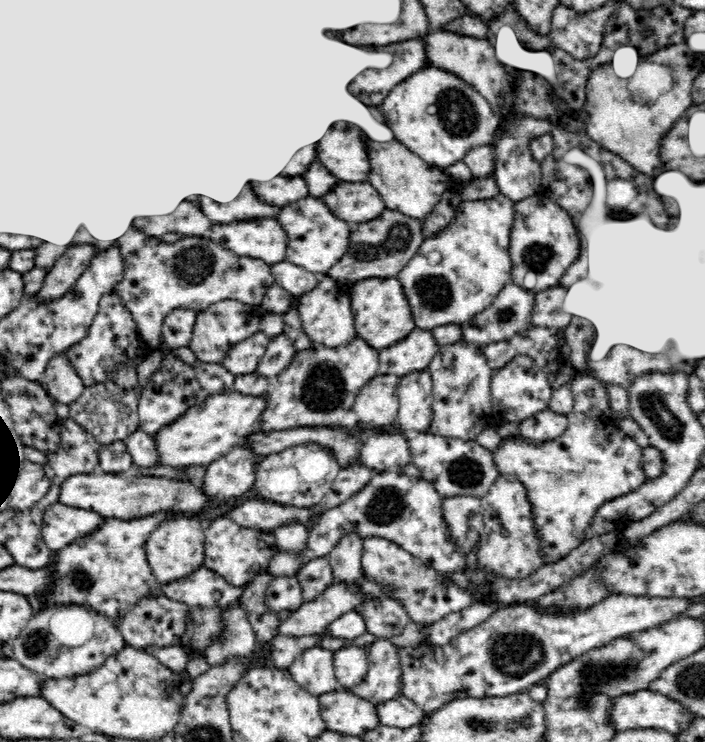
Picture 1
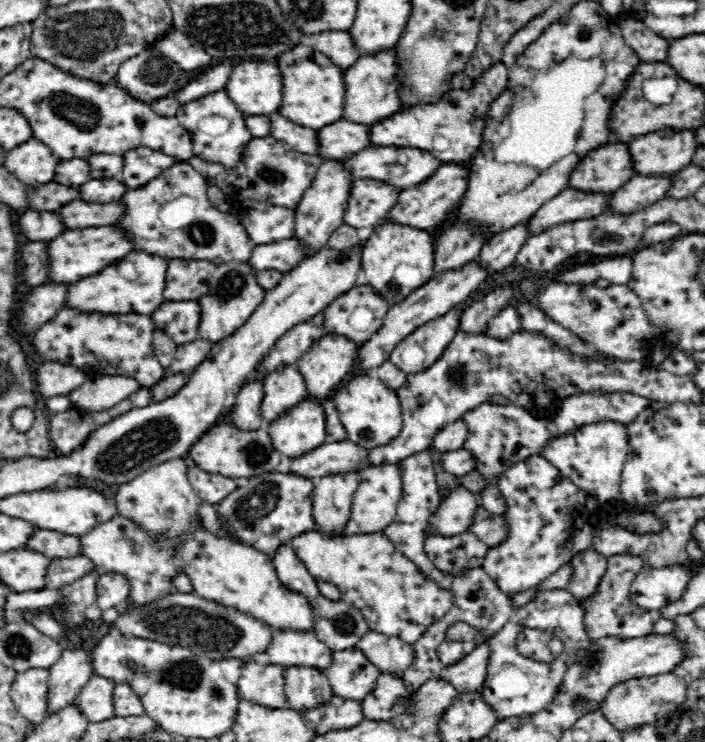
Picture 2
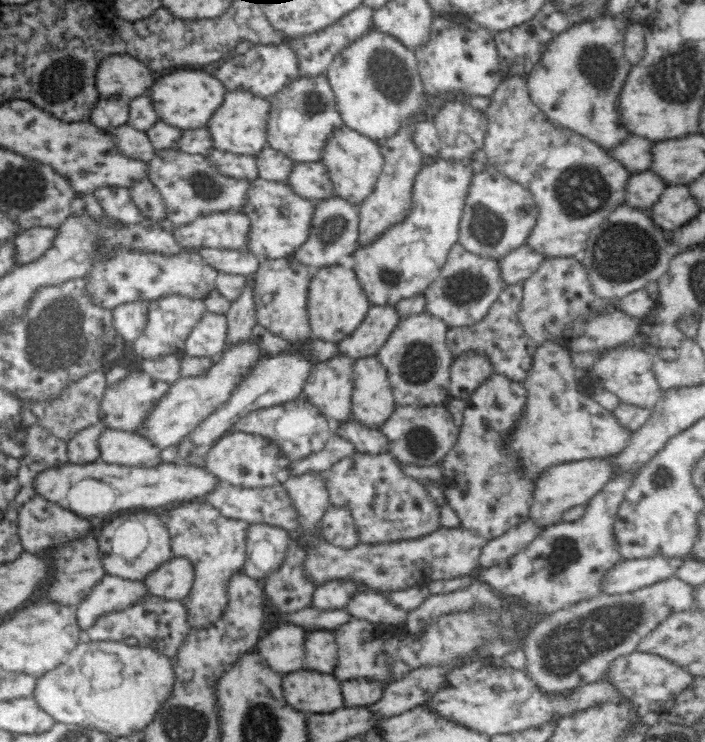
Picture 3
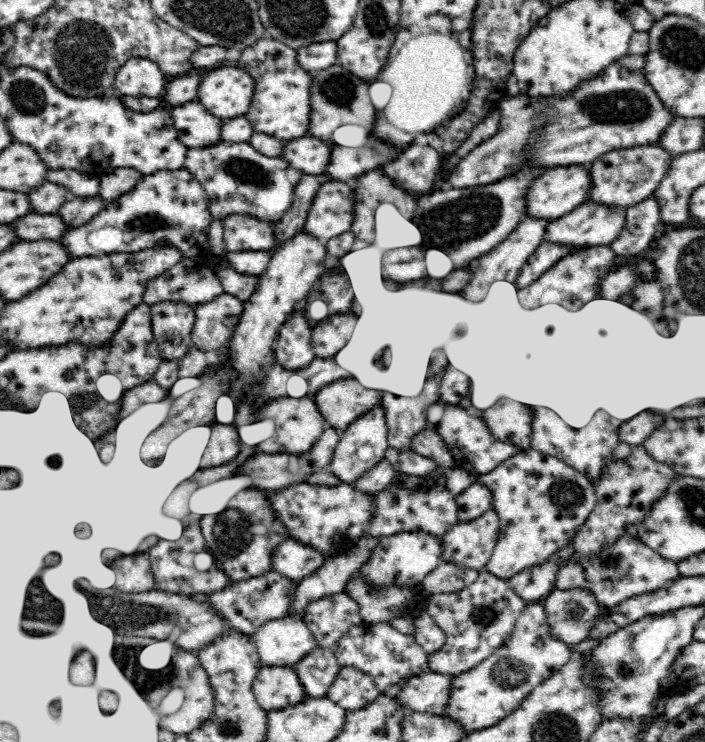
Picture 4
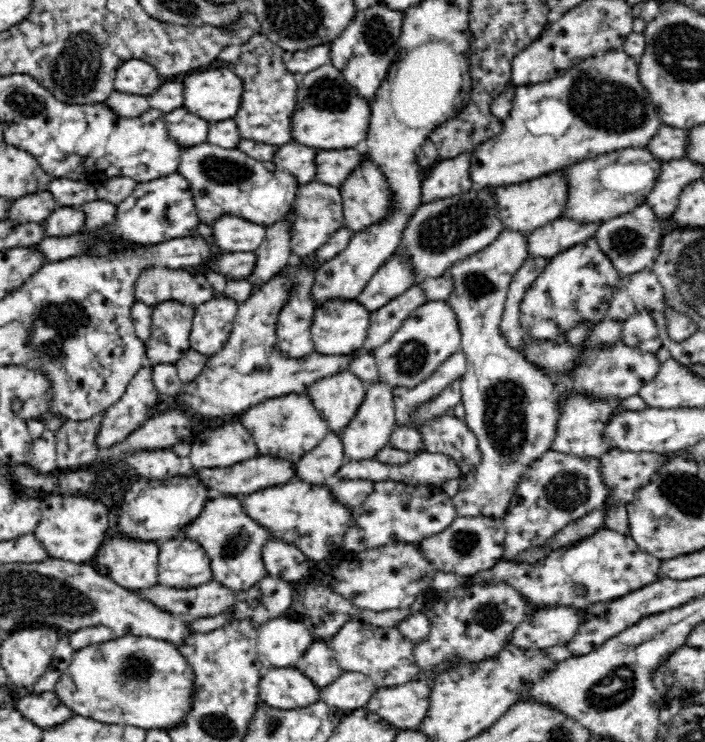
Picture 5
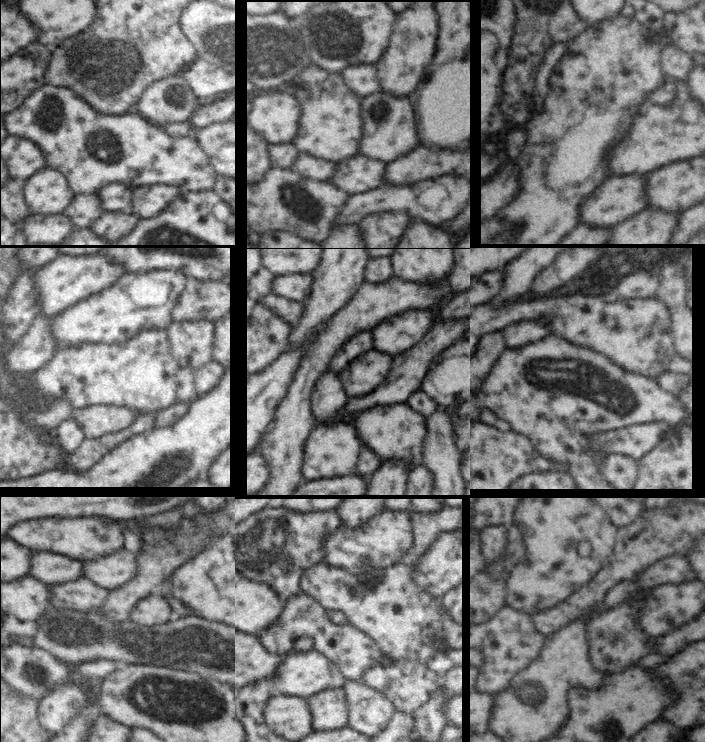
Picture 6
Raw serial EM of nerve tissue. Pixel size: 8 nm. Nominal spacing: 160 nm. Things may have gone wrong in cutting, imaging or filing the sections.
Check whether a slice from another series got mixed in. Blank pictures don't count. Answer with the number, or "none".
none

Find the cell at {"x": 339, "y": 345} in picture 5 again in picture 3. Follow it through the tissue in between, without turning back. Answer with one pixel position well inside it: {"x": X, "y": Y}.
{"x": 337, "y": 305}

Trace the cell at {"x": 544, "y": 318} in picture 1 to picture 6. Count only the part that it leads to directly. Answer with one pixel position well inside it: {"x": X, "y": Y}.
{"x": 647, "y": 233}

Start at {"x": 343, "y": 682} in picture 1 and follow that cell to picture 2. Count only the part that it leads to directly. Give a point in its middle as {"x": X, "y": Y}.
{"x": 306, "y": 688}

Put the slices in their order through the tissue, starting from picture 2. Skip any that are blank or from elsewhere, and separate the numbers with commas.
2, 6, 4, 5, 3, 1

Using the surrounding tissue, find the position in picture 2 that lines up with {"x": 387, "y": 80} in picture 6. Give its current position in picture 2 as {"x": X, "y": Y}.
{"x": 354, "y": 53}

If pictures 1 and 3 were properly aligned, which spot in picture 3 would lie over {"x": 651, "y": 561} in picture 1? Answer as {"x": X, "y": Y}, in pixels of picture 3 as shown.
{"x": 615, "y": 527}

